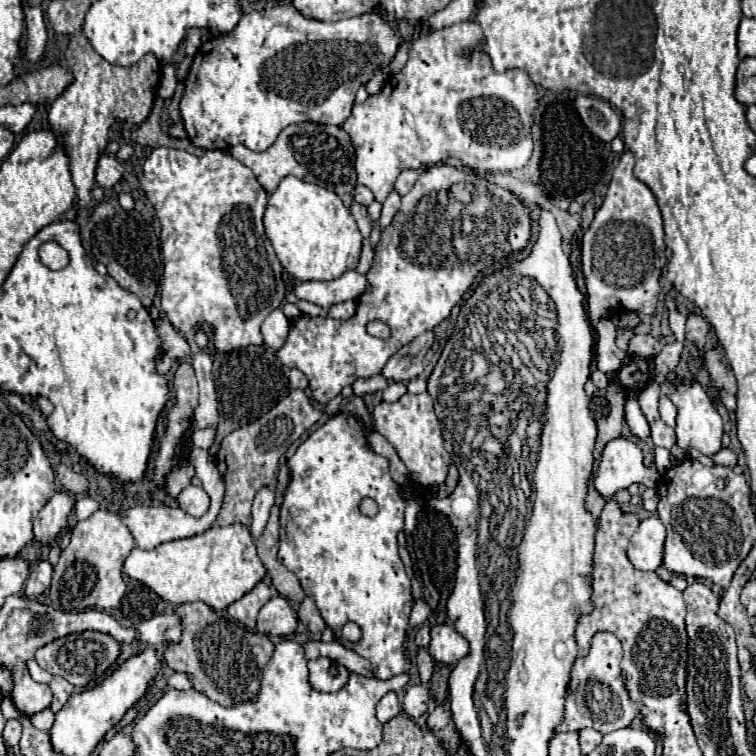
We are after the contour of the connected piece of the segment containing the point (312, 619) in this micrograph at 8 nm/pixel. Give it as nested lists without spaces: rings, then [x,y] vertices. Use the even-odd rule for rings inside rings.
[[[304,597],[304,601],[300,603],[298,619],[300,619],[312,633],[322,633],[322,631],[326,629],[326,623],[324,623],[324,619],[320,617],[318,607],[316,607],[316,603],[312,601],[312,597]]]

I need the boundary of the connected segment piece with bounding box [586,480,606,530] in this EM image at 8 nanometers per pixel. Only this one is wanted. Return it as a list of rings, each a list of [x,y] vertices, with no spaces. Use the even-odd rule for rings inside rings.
[[[592,480],[588,482],[588,495],[586,497],[586,508],[592,514],[596,523],[596,530],[601,512],[606,504],[605,499],[596,491]]]

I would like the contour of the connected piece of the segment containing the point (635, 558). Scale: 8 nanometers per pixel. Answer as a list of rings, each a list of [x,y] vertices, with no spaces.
[[[658,517],[642,519],[636,533],[630,539],[628,559],[640,571],[656,571],[662,565],[666,529]]]

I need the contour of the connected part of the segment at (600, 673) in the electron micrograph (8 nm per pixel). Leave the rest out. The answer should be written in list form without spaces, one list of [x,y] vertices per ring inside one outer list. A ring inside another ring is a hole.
[[[596,633],[592,639],[590,653],[586,657],[578,657],[572,671],[570,683],[566,687],[564,697],[564,719],[556,727],[556,733],[580,731],[584,727],[592,727],[600,733],[610,733],[620,727],[630,727],[636,717],[640,717],[638,705],[630,699],[624,677],[620,671],[622,661],[622,645],[612,633]]]

